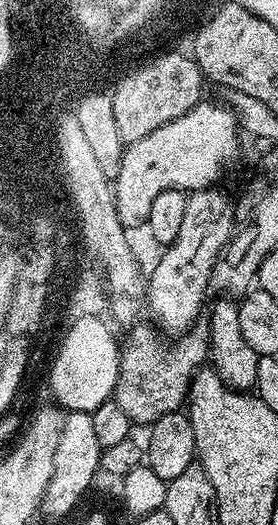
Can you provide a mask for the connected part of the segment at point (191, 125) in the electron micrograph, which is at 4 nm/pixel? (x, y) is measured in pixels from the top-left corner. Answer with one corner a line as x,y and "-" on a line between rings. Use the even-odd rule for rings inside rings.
200,100
185,115
149,131
145,139
130,142
124,148
119,170
113,178
117,215
124,227
142,226
149,207
161,191
181,189
194,191
210,189
216,184
219,172
239,153
241,130
235,114
222,103

